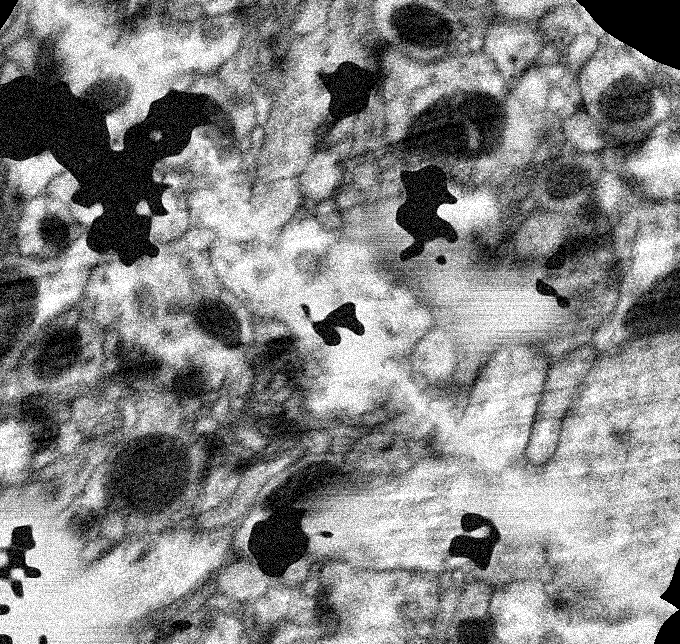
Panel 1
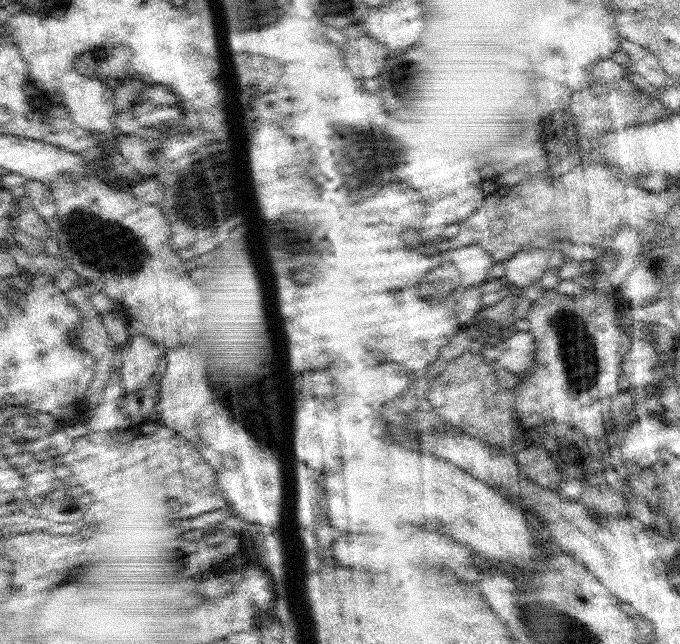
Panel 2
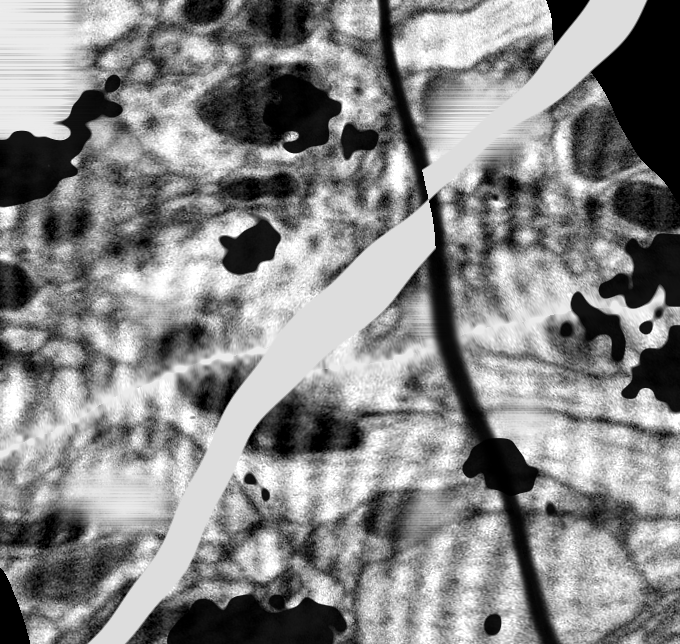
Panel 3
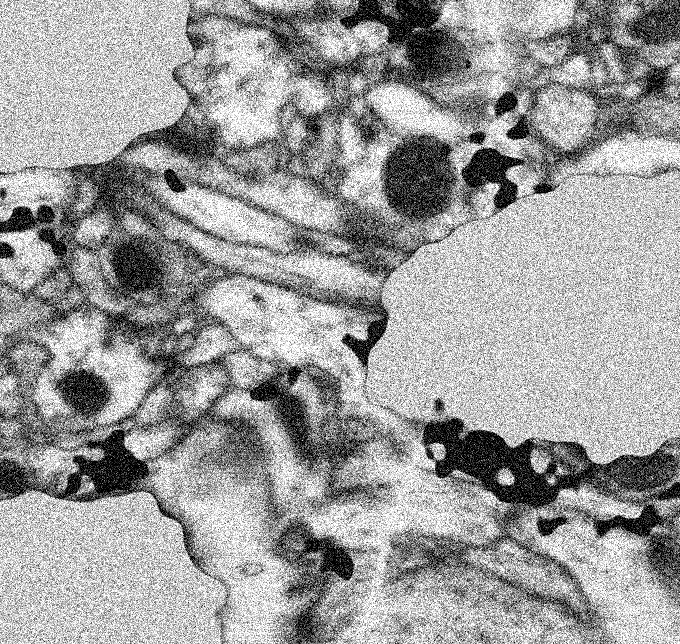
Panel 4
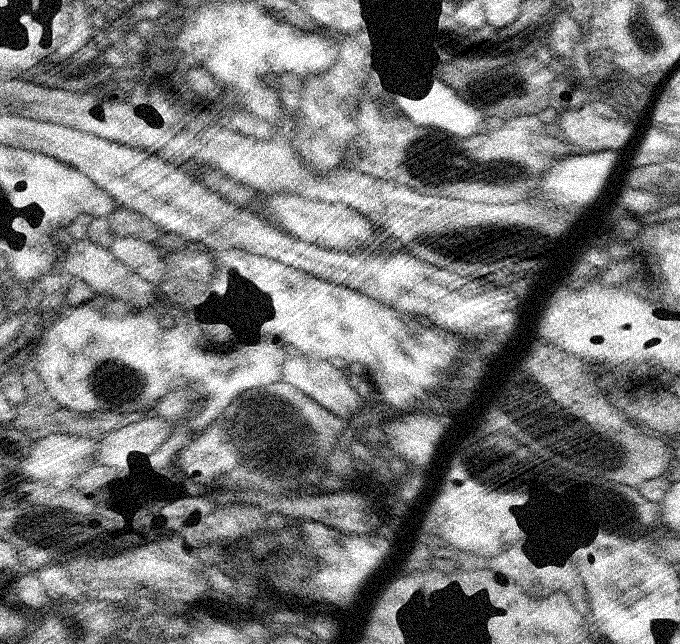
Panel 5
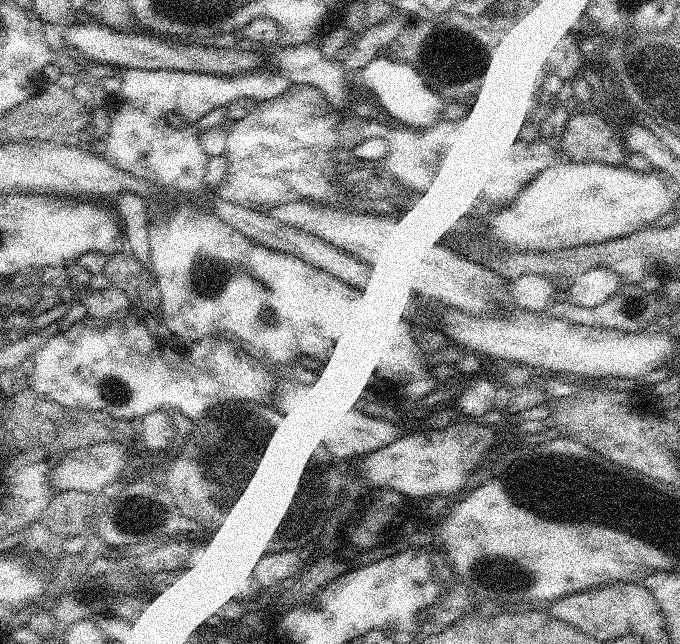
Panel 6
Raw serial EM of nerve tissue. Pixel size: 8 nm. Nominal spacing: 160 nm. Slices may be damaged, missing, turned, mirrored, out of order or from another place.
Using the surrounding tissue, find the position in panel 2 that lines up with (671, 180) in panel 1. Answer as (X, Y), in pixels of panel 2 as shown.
(635, 582)

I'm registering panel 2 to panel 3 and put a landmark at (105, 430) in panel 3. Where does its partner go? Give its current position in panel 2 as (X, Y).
(135, 428)

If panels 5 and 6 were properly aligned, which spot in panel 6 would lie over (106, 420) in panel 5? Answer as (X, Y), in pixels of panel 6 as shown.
(94, 428)

